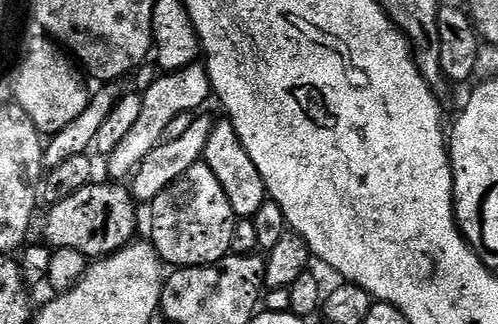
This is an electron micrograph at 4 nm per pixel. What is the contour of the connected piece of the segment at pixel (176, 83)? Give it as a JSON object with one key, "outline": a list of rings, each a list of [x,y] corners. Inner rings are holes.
{"outline":[[[185,64],[180,70],[170,70],[157,76],[154,83],[140,95],[142,111],[139,120],[131,128],[131,132],[123,138],[123,142],[108,155],[110,179],[125,180],[140,166],[143,159],[160,146],[166,137],[167,124],[177,122],[180,114],[192,115],[213,94],[213,84],[209,72],[204,65]]]}

